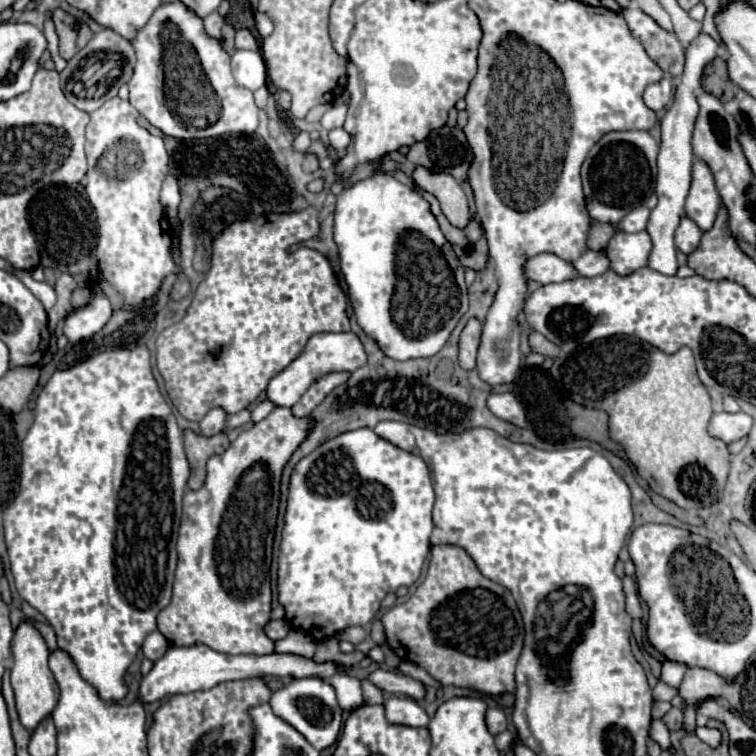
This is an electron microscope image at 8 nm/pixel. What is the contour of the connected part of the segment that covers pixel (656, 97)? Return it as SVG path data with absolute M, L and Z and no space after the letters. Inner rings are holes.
M663 77L659 83L653 83L645 89L643 93L643 101L649 109L653 111L661 111L669 105L671 101L671 93L673 93L673 87L671 87L671 81L669 77Z

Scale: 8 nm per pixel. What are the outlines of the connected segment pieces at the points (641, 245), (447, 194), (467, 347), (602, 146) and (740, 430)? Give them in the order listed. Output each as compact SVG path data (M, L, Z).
M647 231L639 233L617 233L605 253L609 253L611 269L619 275L629 275L641 267L647 267L649 255L653 249L653 241Z
M415 167L413 181L423 191L437 197L441 211L455 227L465 227L469 223L469 205L461 185L449 173L433 173L425 167Z
M471 317L465 329L461 331L461 339L459 339L459 365L463 369L475 369L479 337L481 337L481 321L477 317Z
M613 131L601 137L601 141L593 145L593 149L589 151L581 167L587 209L593 221L619 223L629 211L637 209L639 205L643 205L643 201L651 197L657 181L657 149L659 149L659 143L647 131Z
M717 413L711 417L709 433L725 443L743 439L751 431L753 419L747 413Z

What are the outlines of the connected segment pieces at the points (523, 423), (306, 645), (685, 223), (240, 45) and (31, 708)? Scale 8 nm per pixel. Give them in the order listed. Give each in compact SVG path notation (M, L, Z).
M493 393L487 399L487 407L503 421L509 421L517 427L527 427L527 417L523 405L513 393Z
M291 629L285 639L279 639L275 643L277 653L297 653L303 657L313 657L315 649L317 649L317 641L309 637L305 631L297 631L297 629Z
M683 215L681 223L677 227L677 233L675 233L675 245L677 245L677 249L681 249L685 255L689 255L693 249L697 249L699 239L701 239L699 225L693 219L689 219L687 215Z
M239 29L235 35L235 49L247 49L247 51L257 51L259 45L255 41L255 37L251 35L251 31L247 29Z
M33 621L19 623L19 627L15 629L15 635L13 635L13 641L11 641L11 655L13 655L11 685L15 691L19 719L29 731L33 731L37 727L37 723L45 715L49 715L57 705L59 689L57 689L57 683L53 681L53 673L49 669L49 653L51 651L47 647L43 635L35 627L35 623Z

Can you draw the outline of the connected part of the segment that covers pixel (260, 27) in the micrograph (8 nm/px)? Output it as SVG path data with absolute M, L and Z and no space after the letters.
M257 11L255 13L255 27L257 27L257 31L259 31L261 37L267 37L273 31L273 21L271 21L271 17L267 13Z

